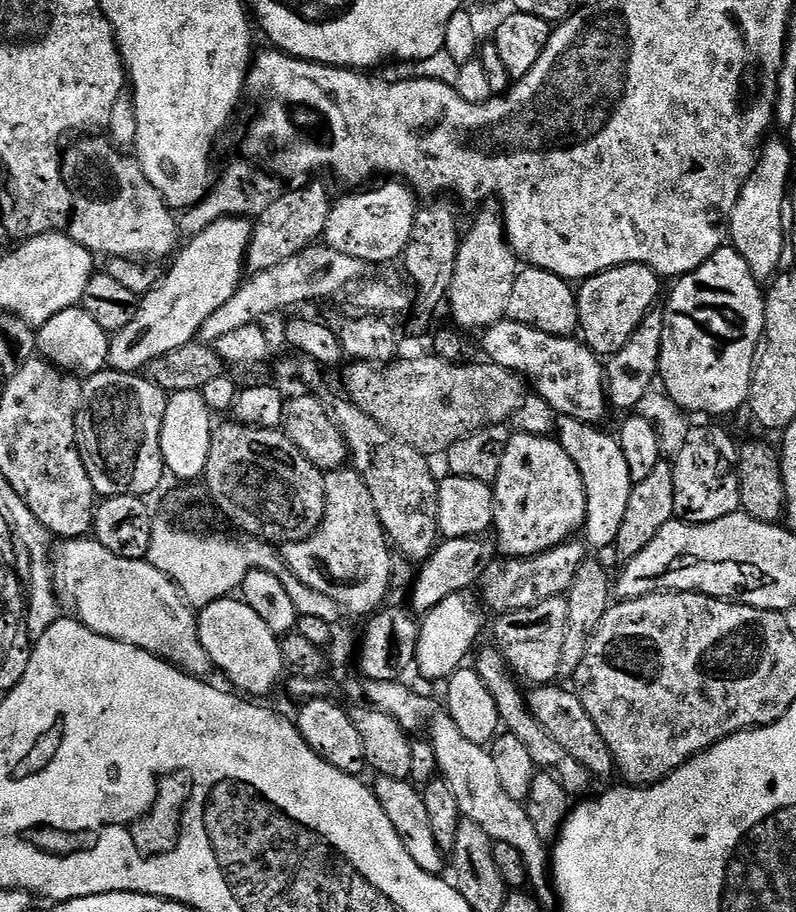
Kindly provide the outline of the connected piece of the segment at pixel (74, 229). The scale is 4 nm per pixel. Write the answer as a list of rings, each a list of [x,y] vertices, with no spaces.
[[[92,134],[85,140],[88,141],[85,142],[84,148],[72,148],[69,152],[67,149],[62,156],[64,181],[68,183],[68,188],[72,191],[74,209],[66,229],[68,235],[74,238],[74,242],[78,242],[78,246],[82,246],[87,252],[97,257],[102,256],[101,258],[147,258],[146,256],[168,255],[171,257],[182,240],[182,232],[178,227],[178,216],[164,201],[162,194],[154,190],[150,178],[146,178],[142,170],[140,161],[135,155],[128,153],[127,156],[124,153],[127,151],[113,144],[107,135]]]

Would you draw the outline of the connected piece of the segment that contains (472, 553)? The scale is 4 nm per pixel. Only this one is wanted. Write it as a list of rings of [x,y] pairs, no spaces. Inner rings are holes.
[[[487,535],[445,539],[437,543],[431,559],[419,567],[420,573],[412,584],[411,611],[416,614],[427,614],[452,594],[475,589],[481,583],[483,572],[490,566],[497,552],[497,545]]]

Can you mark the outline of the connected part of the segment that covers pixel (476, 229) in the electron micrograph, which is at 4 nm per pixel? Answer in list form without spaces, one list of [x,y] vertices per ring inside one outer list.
[[[483,205],[470,230],[465,231],[460,242],[455,263],[454,279],[448,291],[447,305],[455,321],[463,331],[482,332],[505,319],[511,291],[520,269],[520,262],[507,241],[504,220],[497,205]]]

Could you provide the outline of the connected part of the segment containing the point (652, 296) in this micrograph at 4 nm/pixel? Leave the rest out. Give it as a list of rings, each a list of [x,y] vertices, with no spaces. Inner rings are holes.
[[[623,264],[583,281],[576,292],[580,315],[579,335],[590,351],[601,358],[610,358],[636,335],[642,318],[657,307],[661,277],[645,264]]]

